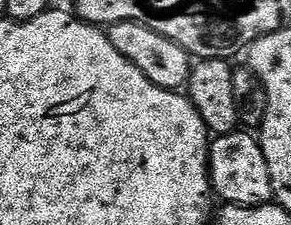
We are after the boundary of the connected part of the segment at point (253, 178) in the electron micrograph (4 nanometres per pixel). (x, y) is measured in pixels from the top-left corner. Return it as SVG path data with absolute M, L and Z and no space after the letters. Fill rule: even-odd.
M221 132L209 143L209 184L222 203L231 206L268 206L274 201L271 172L263 148L252 133Z

